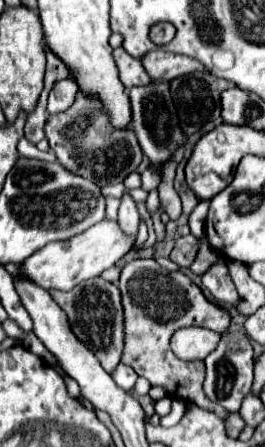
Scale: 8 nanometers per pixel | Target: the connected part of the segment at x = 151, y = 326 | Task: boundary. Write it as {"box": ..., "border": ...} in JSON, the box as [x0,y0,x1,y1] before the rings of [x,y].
{"box":[120,259,230,419],"border":[[[132,259],[124,265],[120,275],[122,305],[126,315],[126,345],[122,363],[130,365],[140,377],[146,377],[150,385],[160,385],[170,397],[192,401],[202,409],[218,413],[222,419],[228,411],[218,403],[212,403],[204,391],[204,361],[182,361],[170,349],[170,337],[182,327],[206,327],[216,333],[226,333],[230,327],[230,311],[208,301],[202,289],[190,281],[184,273],[168,273],[156,259]]]}

